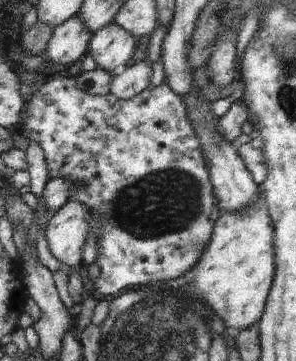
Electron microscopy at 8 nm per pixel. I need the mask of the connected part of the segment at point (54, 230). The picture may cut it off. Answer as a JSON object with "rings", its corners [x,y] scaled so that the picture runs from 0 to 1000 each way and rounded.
{"rings":[[[236,554],[193,582],[152,632],[172,704],[223,737],[277,737],[280,681],[301,654],[314,598],[280,565]]]}

